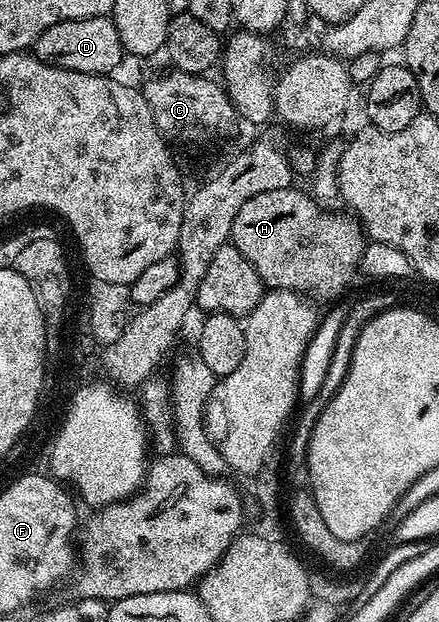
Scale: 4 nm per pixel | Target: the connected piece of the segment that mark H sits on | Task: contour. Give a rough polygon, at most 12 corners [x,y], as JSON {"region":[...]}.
{"region":[[298,187],[252,195],[230,241],[267,290],[315,302],[359,276],[349,212]]}

